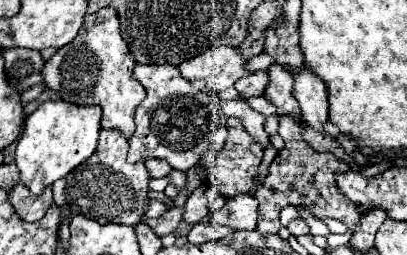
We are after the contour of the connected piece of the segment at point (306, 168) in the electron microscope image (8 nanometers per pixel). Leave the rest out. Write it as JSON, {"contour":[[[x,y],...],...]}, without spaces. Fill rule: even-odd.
{"contour":[[[279,116],[279,120],[278,133],[284,141],[284,148],[271,162],[269,176],[265,178],[263,186],[255,192],[255,200],[259,202],[257,230],[263,234],[275,234],[275,230],[279,228],[279,212],[285,206],[291,206],[291,204],[299,206],[301,204],[301,206],[309,208],[317,218],[341,220],[349,228],[349,232],[353,232],[363,214],[359,214],[359,208],[355,206],[355,202],[351,202],[343,192],[337,190],[335,180],[333,180],[333,172],[326,166],[327,154],[313,152],[313,150],[299,152],[301,149],[312,148],[303,140],[301,129],[295,122],[295,118]]]}

